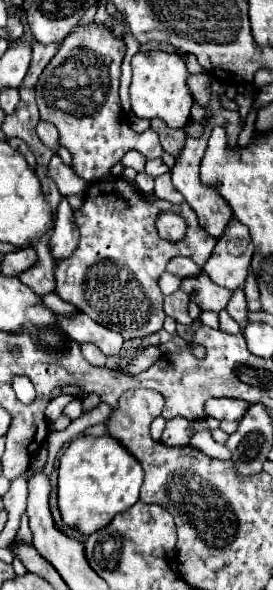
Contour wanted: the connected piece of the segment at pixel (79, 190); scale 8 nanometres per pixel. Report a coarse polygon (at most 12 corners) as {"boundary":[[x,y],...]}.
{"boundary":[[52,156],[48,176],[62,196],[84,196],[88,182]]}

